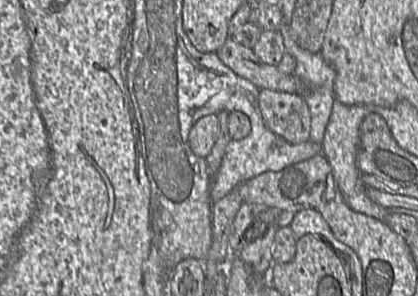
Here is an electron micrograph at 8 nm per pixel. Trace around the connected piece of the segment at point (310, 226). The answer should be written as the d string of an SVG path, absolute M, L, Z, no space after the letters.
M313 208L299 209L295 213L289 227L291 228L296 240L306 234L313 234L325 240L330 246L331 243L334 242L341 248L346 247L344 244L339 242L334 237L328 224L316 209Z

